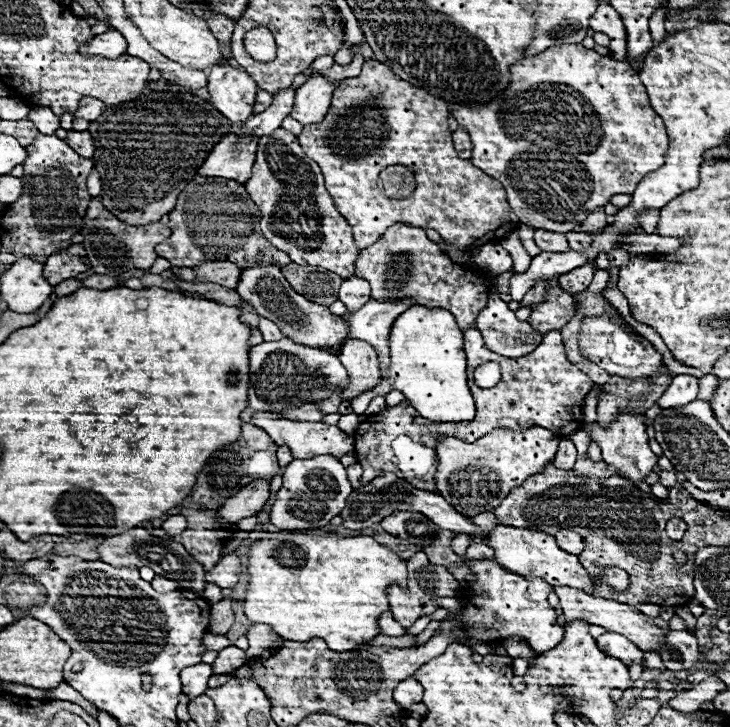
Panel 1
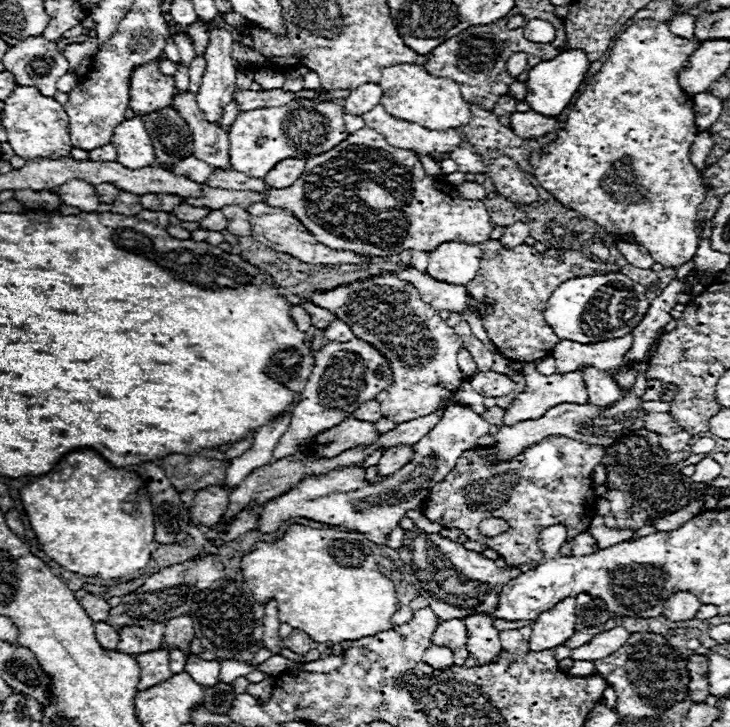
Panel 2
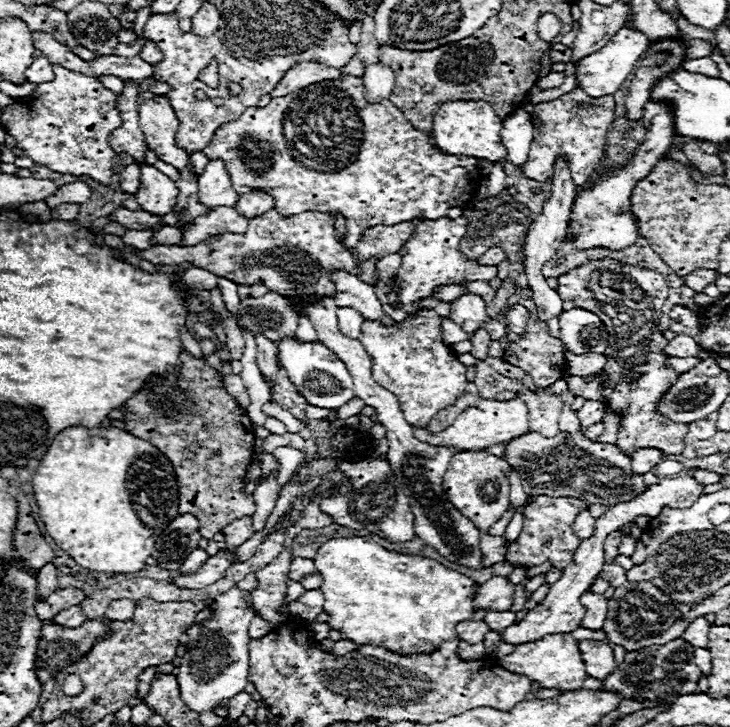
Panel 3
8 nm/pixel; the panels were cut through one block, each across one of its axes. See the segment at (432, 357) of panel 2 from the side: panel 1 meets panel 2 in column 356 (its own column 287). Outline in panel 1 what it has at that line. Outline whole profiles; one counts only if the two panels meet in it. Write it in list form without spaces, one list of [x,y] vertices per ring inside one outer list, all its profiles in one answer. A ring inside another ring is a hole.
[[[256,266],[256,268],[244,268],[238,280],[236,288],[238,296],[248,302],[260,316],[270,318],[290,340],[326,350],[330,354],[338,354],[340,346],[348,342],[348,330],[346,330],[346,320],[342,316],[332,314],[326,306],[314,304],[300,296],[298,292],[292,290],[292,286],[286,282],[286,278],[280,272],[280,266]]]

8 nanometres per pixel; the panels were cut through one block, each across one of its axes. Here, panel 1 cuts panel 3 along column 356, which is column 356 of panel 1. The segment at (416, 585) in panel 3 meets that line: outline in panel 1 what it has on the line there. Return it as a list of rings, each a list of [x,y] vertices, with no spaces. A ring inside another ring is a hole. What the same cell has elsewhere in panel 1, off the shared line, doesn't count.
[[[276,532],[276,538],[270,540],[260,540],[258,544],[250,546],[250,558],[248,558],[248,574],[250,574],[250,586],[246,592],[244,600],[244,612],[254,624],[270,624],[272,630],[282,636],[284,640],[296,640],[296,642],[308,642],[312,638],[324,638],[328,648],[334,652],[346,652],[354,650],[358,644],[370,642],[380,634],[378,628],[378,618],[390,610],[388,598],[386,598],[386,586],[398,584],[398,586],[408,586],[408,572],[406,572],[406,560],[400,558],[396,552],[392,552],[388,546],[378,544],[370,536],[354,536],[354,538],[342,538],[342,536],[308,536],[300,532]]]

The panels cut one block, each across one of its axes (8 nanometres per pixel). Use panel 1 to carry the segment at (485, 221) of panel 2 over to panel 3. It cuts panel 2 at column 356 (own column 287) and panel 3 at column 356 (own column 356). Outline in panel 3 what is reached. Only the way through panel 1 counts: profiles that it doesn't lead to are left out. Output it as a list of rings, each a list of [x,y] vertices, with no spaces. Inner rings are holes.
[[[400,222],[394,226],[374,226],[364,232],[358,246],[350,248],[350,252],[358,260],[366,260],[370,256],[382,258],[388,254],[396,254],[410,240],[412,232],[414,232],[412,222]]]

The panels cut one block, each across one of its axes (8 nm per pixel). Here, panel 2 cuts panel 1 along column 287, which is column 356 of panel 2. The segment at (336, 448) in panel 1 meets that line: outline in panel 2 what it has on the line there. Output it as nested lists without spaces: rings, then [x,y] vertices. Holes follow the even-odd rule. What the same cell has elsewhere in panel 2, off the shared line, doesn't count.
[[[346,418],[342,424],[318,434],[312,444],[312,450],[318,456],[332,458],[332,456],[340,454],[342,450],[376,442],[378,436],[380,436],[380,432],[376,430],[374,424],[362,422],[356,418]]]

